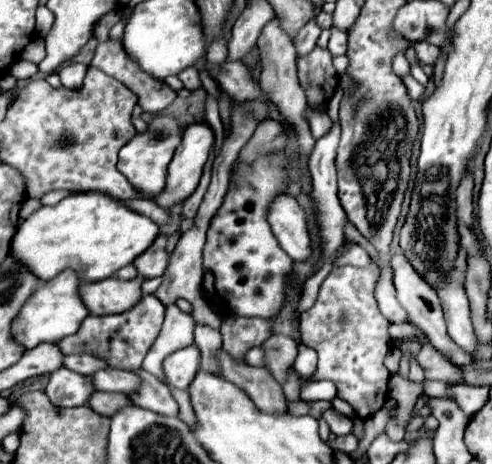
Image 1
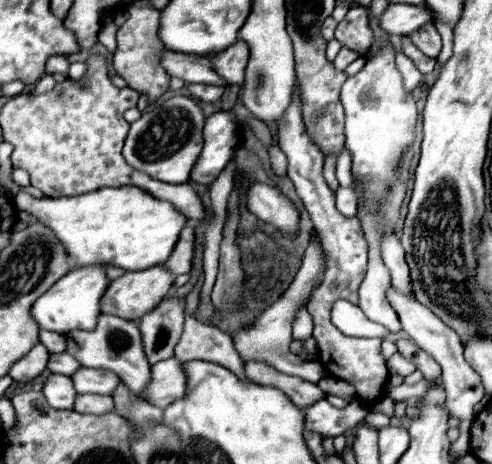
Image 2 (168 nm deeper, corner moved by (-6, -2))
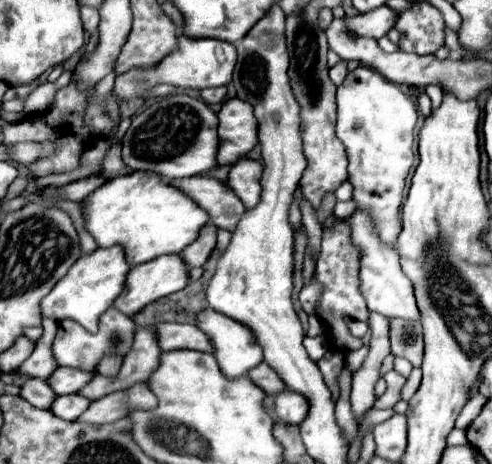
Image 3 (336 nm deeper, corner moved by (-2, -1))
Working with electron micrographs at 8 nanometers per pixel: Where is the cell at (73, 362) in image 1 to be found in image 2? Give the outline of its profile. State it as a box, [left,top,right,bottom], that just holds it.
[48,353,80,375]

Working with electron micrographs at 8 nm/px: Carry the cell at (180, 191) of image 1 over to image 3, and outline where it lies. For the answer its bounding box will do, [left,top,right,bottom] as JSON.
[218,98,258,164]

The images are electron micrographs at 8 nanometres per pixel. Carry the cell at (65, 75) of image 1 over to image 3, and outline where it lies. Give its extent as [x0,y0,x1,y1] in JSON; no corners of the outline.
[24,70,70,116]

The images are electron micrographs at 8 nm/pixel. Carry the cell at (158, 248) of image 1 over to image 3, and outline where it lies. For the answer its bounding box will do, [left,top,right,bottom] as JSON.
[182,224,216,266]

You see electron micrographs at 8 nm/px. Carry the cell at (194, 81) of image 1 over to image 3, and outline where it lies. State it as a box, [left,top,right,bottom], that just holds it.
[200,86,226,104]

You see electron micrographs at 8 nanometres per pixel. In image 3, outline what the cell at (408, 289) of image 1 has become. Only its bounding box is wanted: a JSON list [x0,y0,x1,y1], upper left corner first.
[336,66,418,246]

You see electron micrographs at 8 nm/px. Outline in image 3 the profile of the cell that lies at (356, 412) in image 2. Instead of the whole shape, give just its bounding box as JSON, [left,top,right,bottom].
[276,390,308,426]

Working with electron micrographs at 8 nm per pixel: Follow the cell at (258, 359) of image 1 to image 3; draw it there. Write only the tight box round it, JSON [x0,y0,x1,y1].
[248,362,284,396]

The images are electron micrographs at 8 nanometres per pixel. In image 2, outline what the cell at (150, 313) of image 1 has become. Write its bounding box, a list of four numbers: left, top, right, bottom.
[40,331,66,353]

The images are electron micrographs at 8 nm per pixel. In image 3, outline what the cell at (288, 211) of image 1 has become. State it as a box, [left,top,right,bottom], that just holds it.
[228,156,262,208]

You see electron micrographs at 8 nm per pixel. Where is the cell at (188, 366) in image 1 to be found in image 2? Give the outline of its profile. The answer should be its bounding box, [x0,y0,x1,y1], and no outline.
[146,357,186,407]

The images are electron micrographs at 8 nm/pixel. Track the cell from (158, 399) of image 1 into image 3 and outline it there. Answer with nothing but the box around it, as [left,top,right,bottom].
[52,308,134,370]

